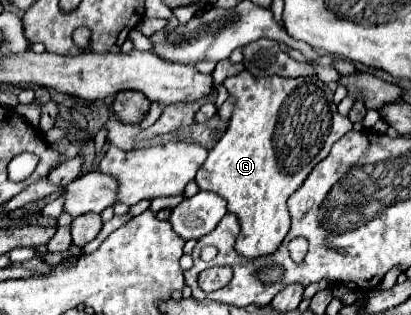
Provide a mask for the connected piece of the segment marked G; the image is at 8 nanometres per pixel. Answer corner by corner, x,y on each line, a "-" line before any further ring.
247,70
223,82
237,100
229,128
197,170
199,190
209,190
227,200
227,212
235,214
241,232
235,250
243,258
273,254
291,228
287,212
289,196
305,182
309,172
345,136
353,124
337,112
333,92
319,78
255,78

